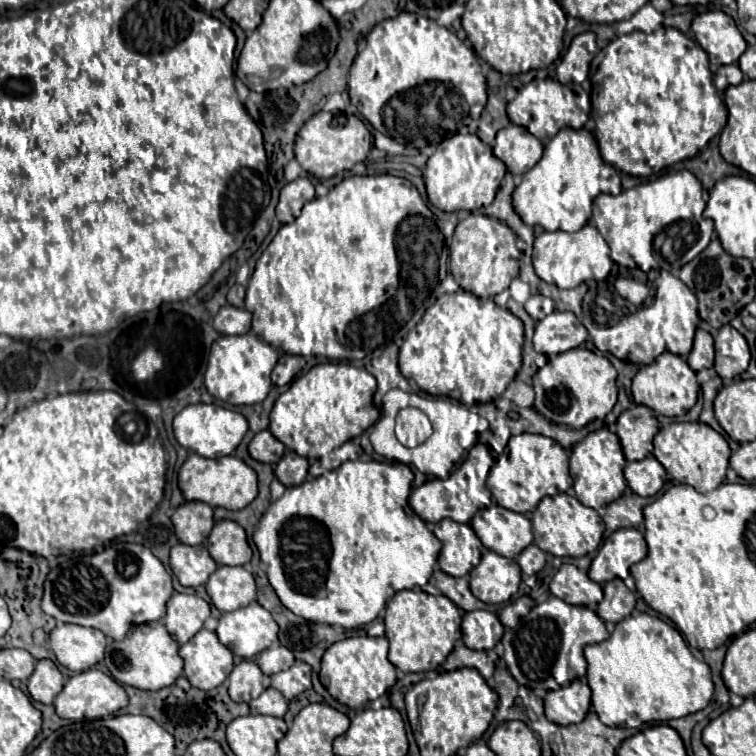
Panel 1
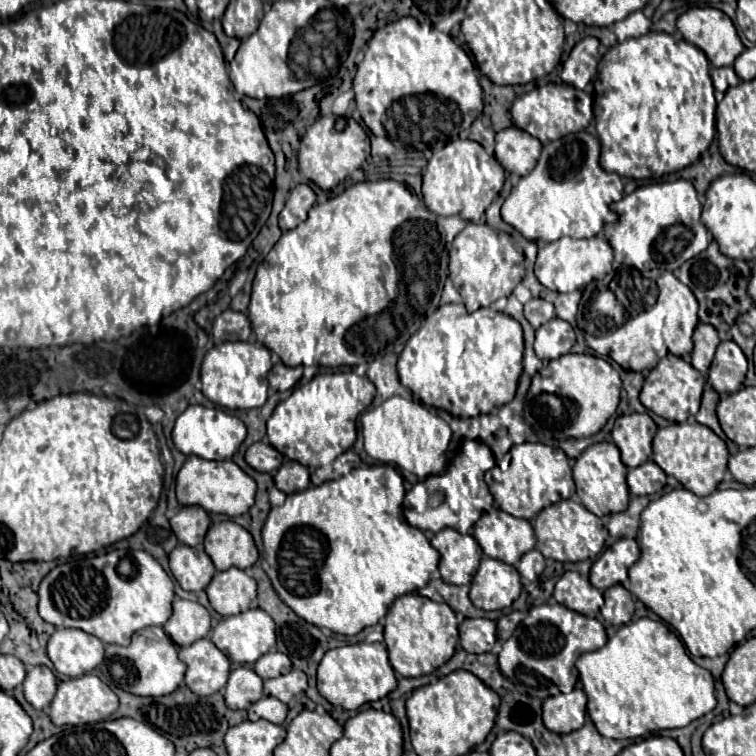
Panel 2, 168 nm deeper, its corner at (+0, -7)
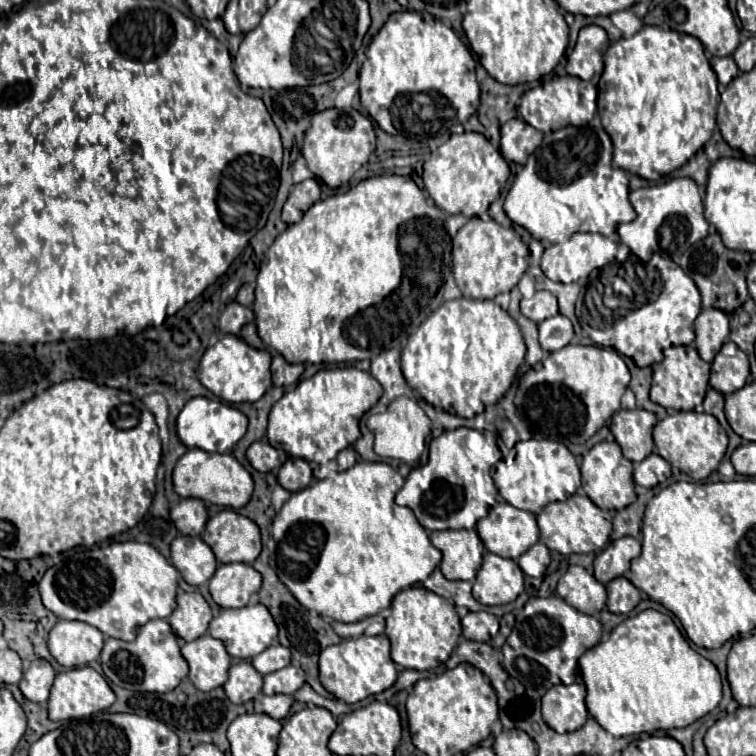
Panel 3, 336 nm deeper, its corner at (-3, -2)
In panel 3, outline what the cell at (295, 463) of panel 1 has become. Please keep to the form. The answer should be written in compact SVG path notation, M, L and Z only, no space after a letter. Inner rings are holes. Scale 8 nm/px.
M291 458L281 466L277 480L289 492L303 490L311 482L311 466L301 458Z

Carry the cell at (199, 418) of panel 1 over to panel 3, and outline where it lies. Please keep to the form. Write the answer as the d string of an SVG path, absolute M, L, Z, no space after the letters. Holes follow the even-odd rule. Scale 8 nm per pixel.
M203 396L191 398L177 416L177 436L187 448L201 448L205 452L231 452L233 446L247 432L247 416L237 408L225 406L219 400L209 400Z

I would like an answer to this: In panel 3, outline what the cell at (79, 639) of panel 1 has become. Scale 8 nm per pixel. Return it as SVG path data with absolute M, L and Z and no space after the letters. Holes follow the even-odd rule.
M59 620L49 632L49 652L63 668L79 668L99 660L105 636L91 624Z

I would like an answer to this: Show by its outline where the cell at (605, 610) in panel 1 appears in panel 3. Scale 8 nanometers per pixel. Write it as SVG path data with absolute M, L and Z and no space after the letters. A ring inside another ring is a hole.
M623 576L607 584L607 608L613 614L627 614L639 604L639 590Z

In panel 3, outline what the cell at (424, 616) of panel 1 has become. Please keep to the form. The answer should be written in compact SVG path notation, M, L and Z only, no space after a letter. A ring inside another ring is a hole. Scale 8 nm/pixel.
M425 588L401 590L386 618L385 635L391 640L391 660L411 670L431 670L443 664L461 638L461 622L455 604Z

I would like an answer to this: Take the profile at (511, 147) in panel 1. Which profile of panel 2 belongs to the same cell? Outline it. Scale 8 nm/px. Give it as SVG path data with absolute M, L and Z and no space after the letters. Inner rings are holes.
M508 127L496 133L496 159L500 165L518 177L528 175L540 157L540 141L518 127Z

